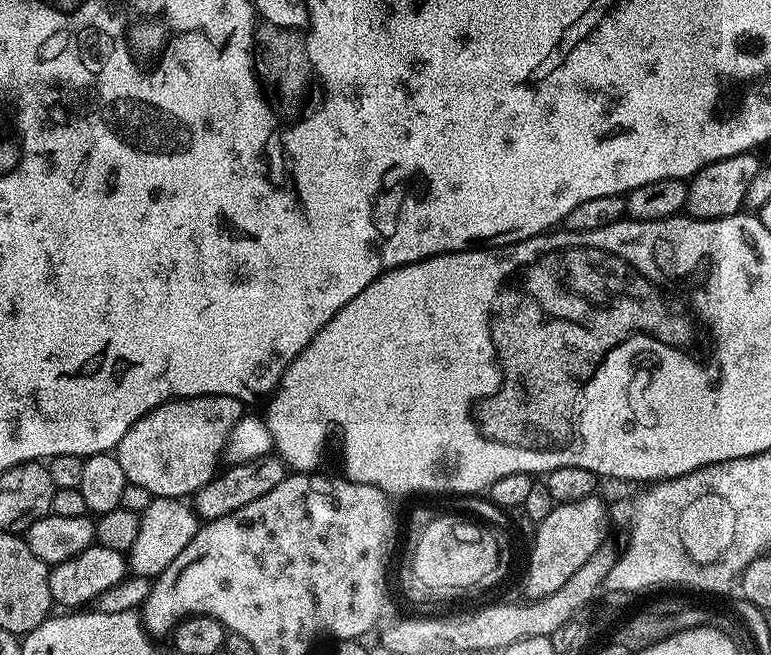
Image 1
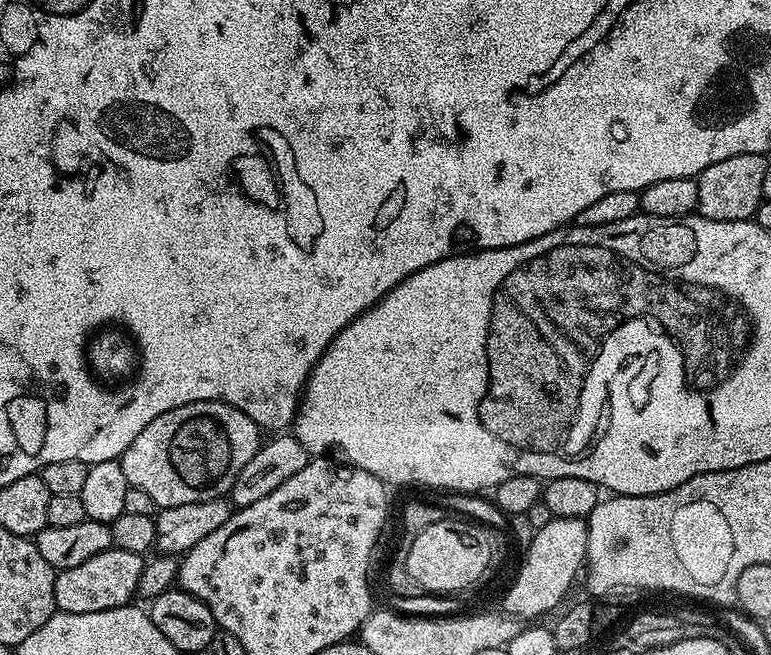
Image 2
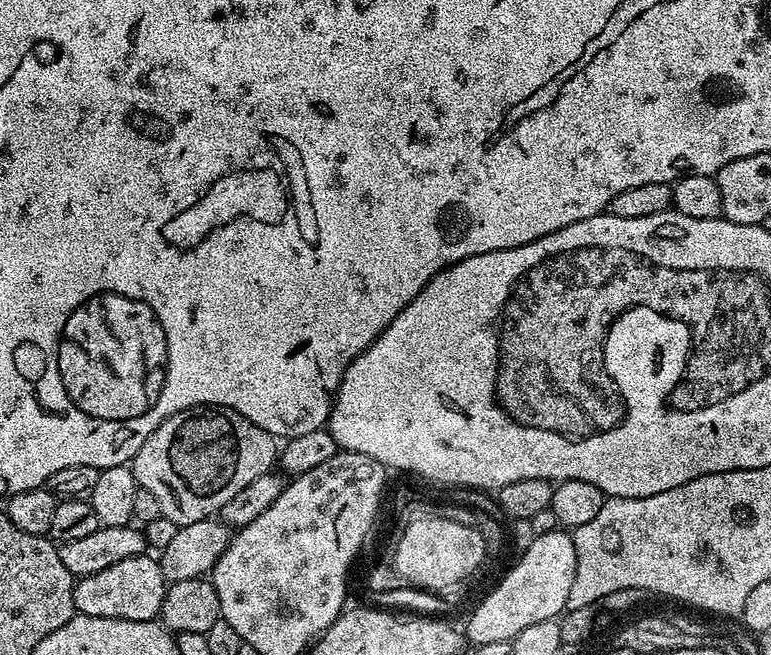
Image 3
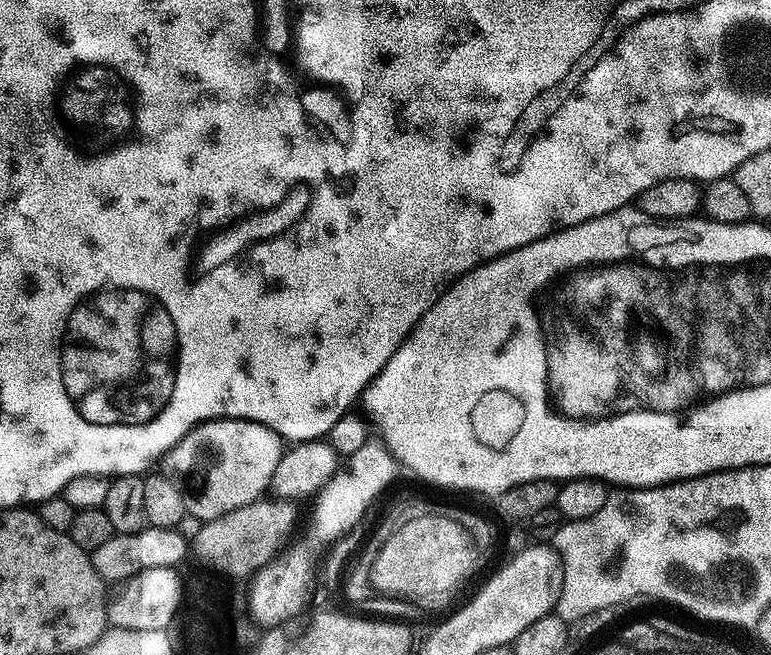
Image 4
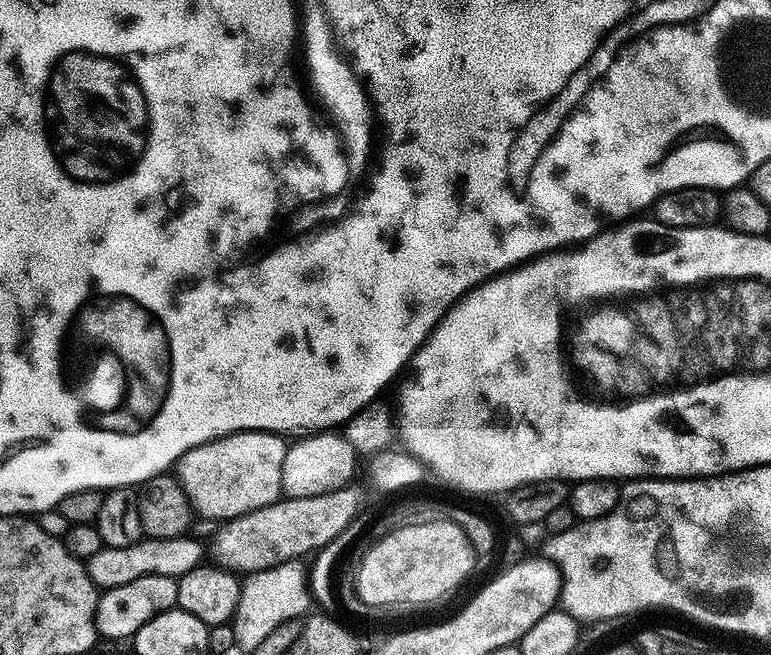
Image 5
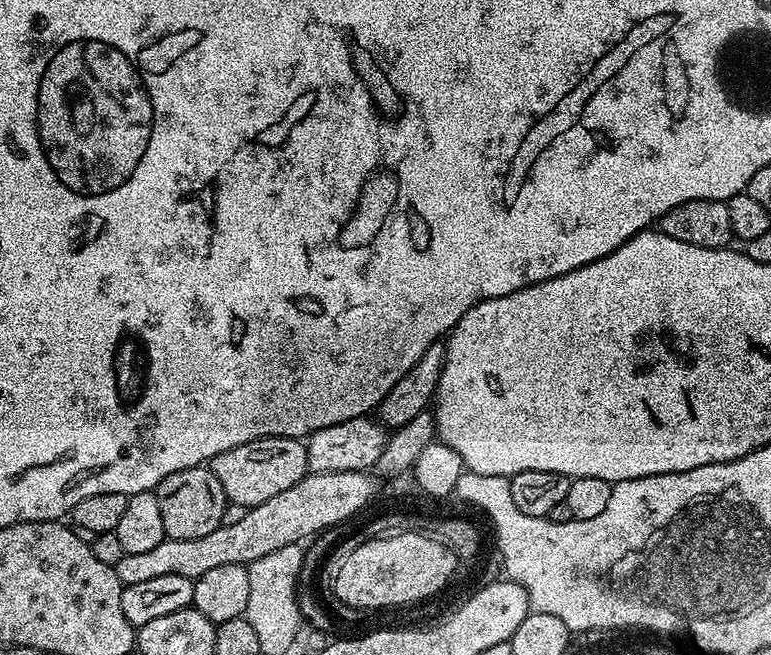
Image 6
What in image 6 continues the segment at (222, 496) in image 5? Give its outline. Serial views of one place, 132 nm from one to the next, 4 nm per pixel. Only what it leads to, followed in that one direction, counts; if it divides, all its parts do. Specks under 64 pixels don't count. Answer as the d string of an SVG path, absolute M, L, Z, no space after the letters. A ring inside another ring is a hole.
M263 436L218 454L210 461L210 467L214 478L222 482L228 501L248 509L257 508L262 502L274 498L274 494L290 490L290 486L309 475L308 445L303 439L291 436Z

